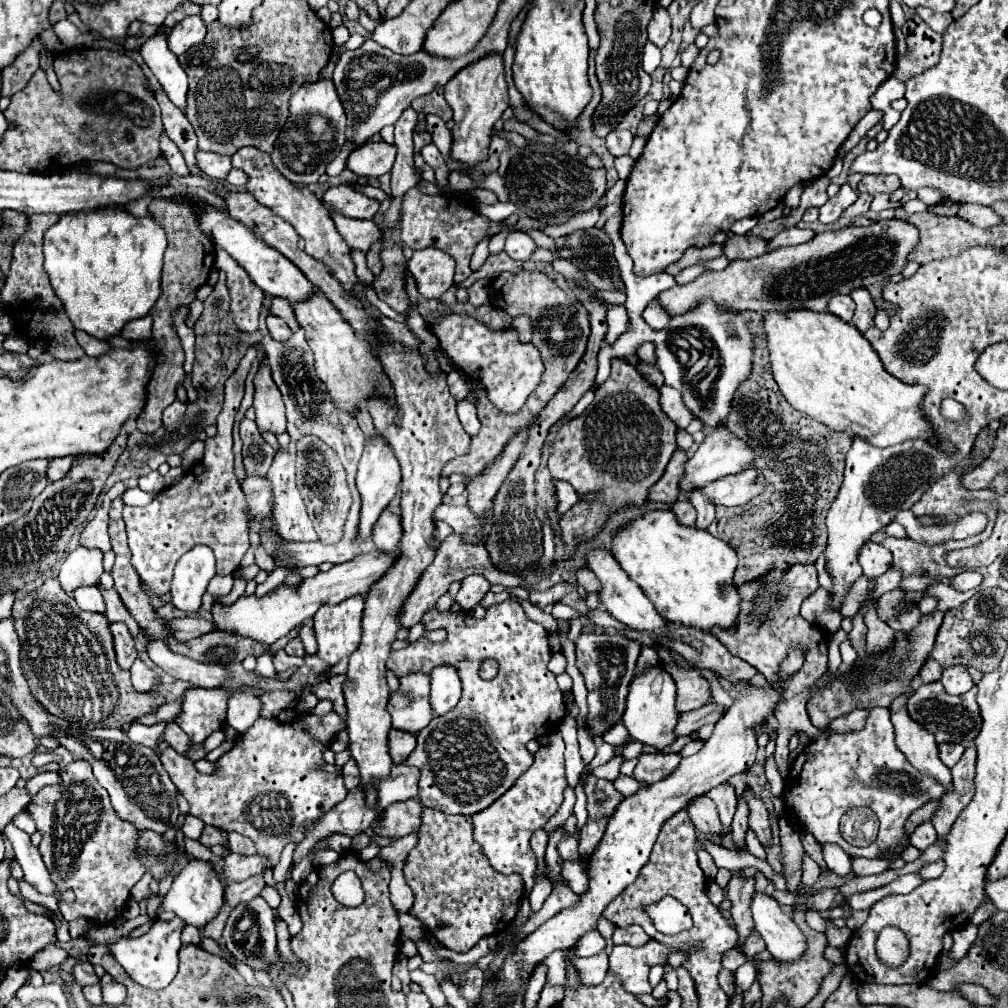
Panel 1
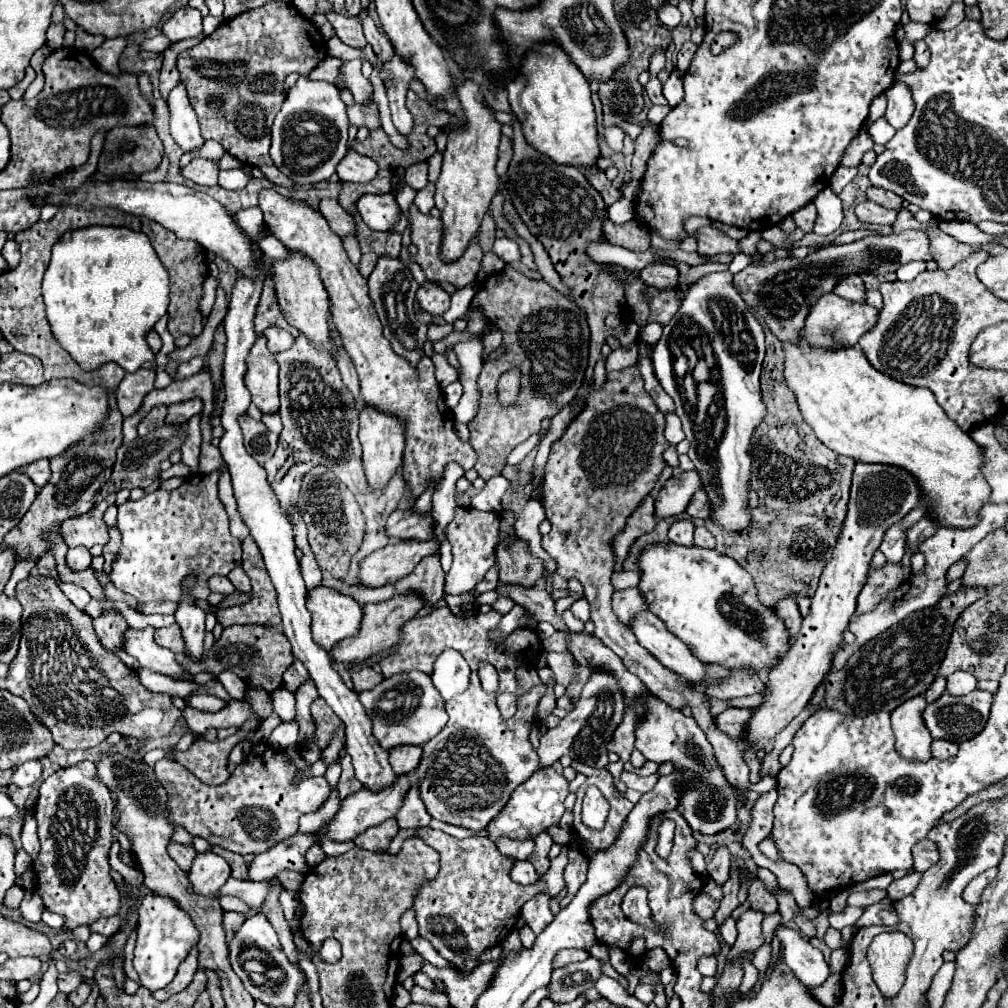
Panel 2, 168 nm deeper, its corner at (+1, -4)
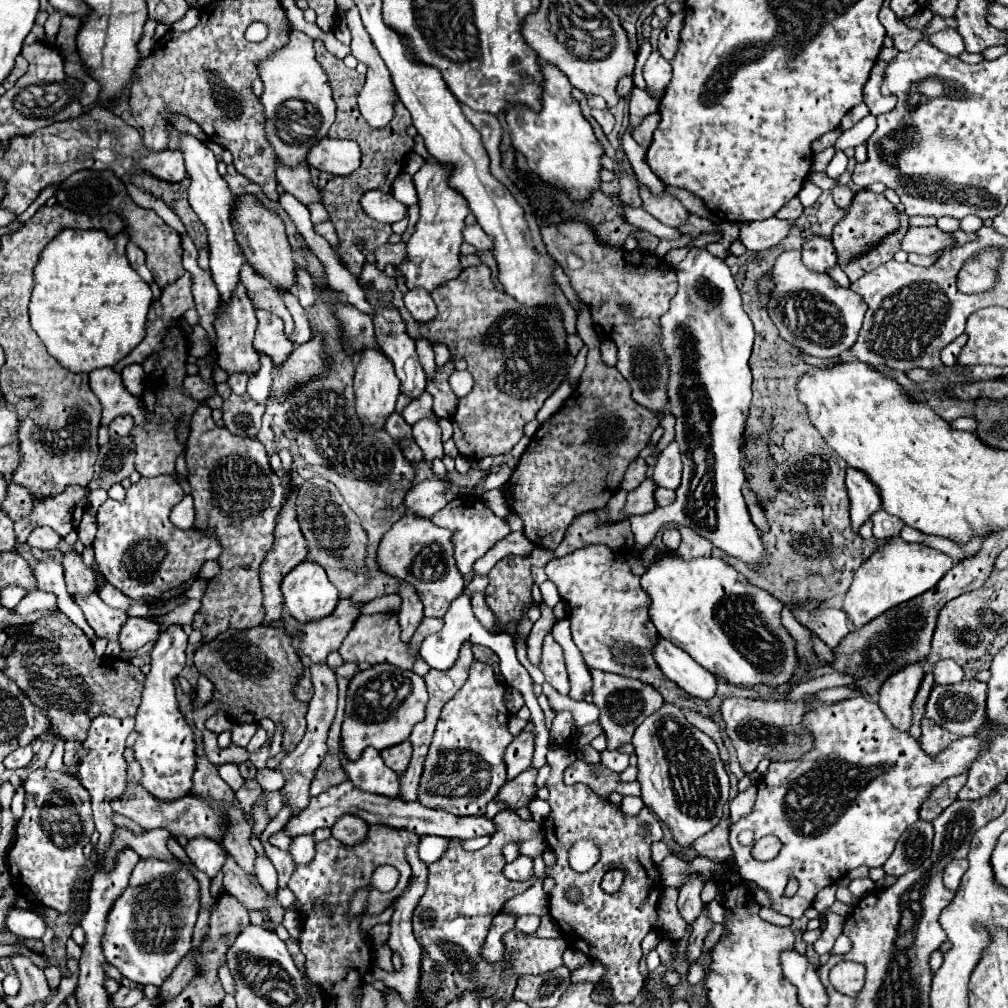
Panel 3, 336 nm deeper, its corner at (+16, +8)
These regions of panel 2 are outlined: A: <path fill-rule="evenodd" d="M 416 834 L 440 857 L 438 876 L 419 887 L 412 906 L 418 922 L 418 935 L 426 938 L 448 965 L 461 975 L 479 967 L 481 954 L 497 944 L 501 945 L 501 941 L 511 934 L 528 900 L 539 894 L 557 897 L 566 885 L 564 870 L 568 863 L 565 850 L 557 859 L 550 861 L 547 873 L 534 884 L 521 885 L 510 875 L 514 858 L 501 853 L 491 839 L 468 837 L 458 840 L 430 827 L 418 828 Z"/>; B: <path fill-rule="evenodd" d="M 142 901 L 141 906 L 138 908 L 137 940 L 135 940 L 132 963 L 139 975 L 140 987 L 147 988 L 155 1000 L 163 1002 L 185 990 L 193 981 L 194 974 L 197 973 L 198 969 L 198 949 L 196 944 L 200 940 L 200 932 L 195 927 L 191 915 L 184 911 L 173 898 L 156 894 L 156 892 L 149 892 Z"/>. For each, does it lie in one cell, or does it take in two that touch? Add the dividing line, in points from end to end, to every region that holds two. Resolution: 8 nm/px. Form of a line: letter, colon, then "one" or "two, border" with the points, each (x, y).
A: one
B: two, border (195, 947), (179, 965), (171, 981), (152, 993)

